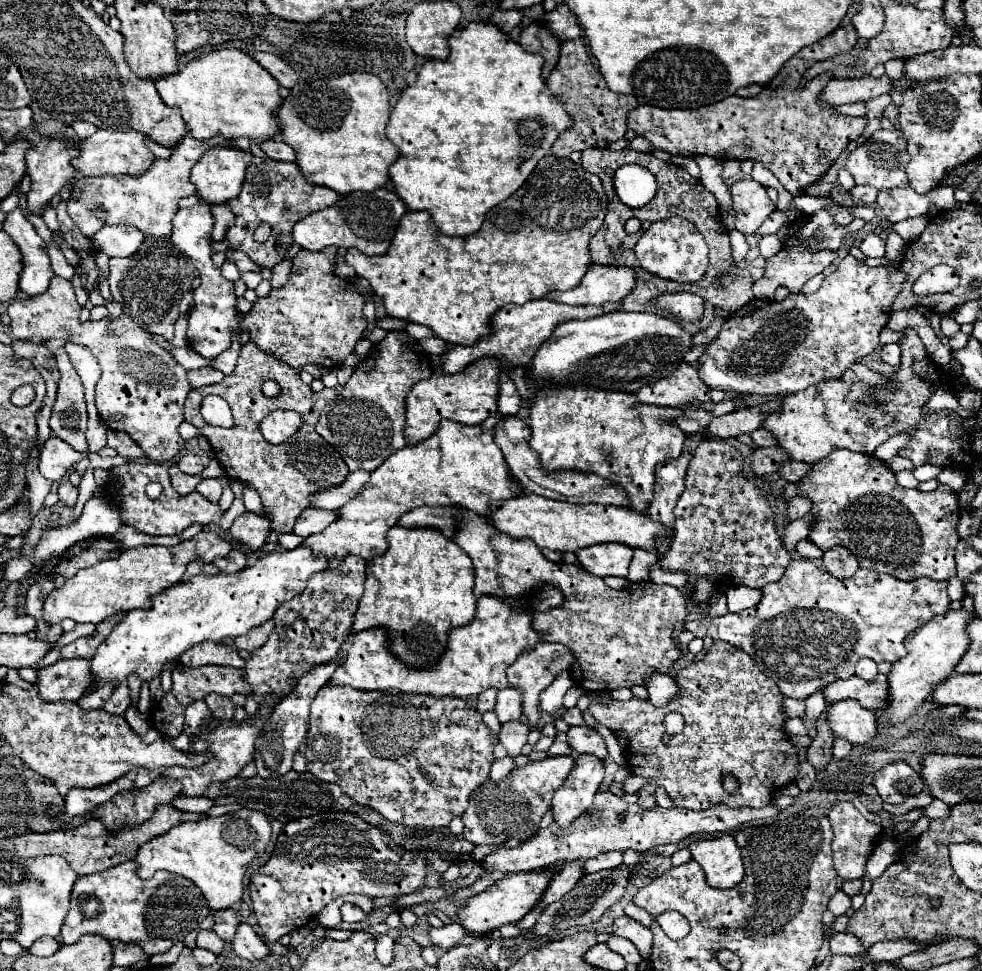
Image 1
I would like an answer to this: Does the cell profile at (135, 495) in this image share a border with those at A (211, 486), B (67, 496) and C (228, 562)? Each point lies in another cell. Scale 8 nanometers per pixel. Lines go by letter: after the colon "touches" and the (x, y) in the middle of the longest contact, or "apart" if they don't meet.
A: touches (205, 498)
B: apart
C: apart

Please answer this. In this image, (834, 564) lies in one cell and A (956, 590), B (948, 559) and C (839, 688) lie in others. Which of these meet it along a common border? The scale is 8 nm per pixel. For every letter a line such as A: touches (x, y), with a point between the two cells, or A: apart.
A: apart
B: touches (848, 550)
C: apart

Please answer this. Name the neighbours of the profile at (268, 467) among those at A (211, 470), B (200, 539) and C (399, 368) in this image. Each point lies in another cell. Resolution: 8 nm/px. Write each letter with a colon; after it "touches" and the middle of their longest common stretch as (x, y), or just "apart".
A: touches (221, 465)
B: apart
C: touches (326, 440)

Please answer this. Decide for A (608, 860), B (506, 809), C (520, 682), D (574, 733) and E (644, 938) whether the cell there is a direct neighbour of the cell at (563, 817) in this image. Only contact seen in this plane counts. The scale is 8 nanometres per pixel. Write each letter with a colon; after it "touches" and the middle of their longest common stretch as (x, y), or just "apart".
A: apart
B: touches (562, 781)
C: apart
D: touches (590, 754)
E: apart

